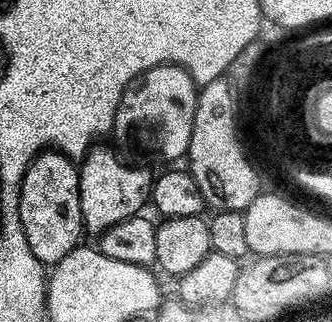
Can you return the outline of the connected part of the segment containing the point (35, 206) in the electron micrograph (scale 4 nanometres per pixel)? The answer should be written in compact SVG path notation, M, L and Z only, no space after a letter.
M54 149L40 152L22 179L19 190L19 216L29 249L46 266L54 266L80 244L84 222L78 197L78 168L74 160Z

